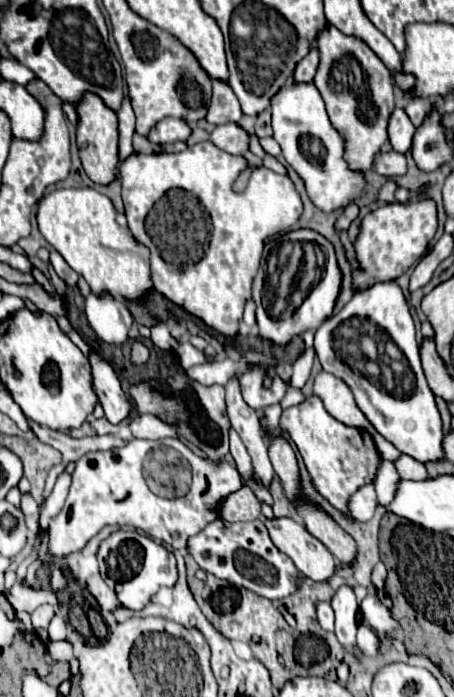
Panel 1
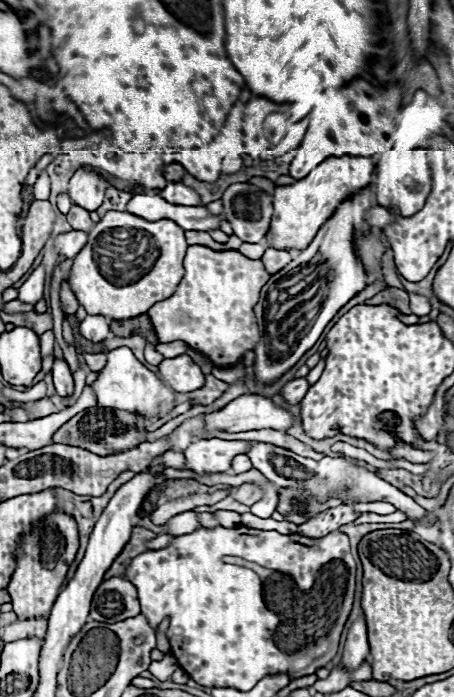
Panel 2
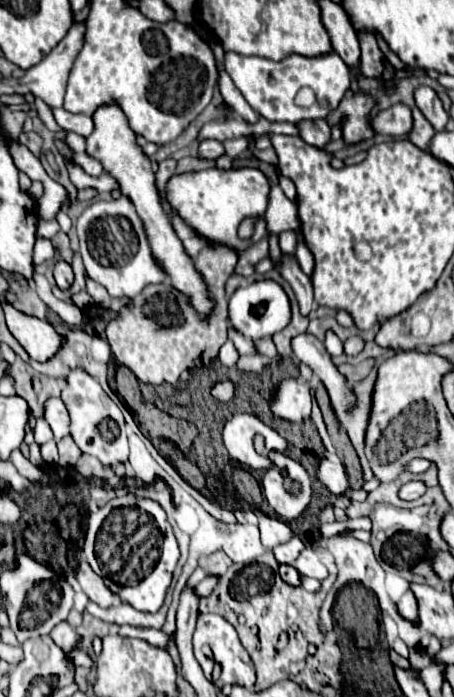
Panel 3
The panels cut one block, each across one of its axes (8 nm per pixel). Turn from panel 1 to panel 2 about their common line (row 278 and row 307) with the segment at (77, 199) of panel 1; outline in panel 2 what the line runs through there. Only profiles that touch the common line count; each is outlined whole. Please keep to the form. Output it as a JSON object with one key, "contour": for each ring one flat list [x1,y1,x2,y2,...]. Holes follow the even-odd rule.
{"contour":[[110,210,92,228,92,232,88,236,88,244,74,258,68,284,70,284,78,302,86,308,88,314,94,312,94,314,110,316,114,320,134,318,134,316,148,312,156,302,166,300,168,296,174,294,174,288,180,284,180,280,184,276,182,260,184,260,186,250,188,250,188,242,186,242,184,230,176,222,172,222,172,220,148,222,148,220,144,220,136,214,130,214,130,212],[120,250,126,250,126,252,158,252,158,258,152,264,150,272,144,274,138,282,128,284,128,286,114,286,112,282,108,282,100,274,98,258,106,256,106,252,112,252,108,256,114,256,114,254,120,256]]}

